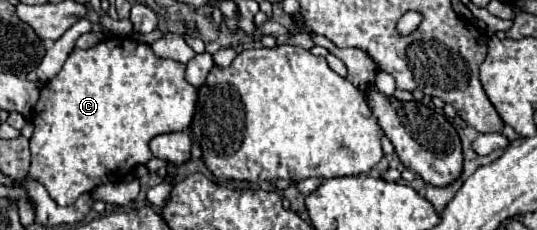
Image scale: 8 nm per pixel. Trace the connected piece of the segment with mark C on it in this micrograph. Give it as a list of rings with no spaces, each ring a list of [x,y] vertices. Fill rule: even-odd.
[[[115,36],[115,38],[105,38],[101,40],[97,46],[87,48],[87,50],[79,50],[75,48],[69,58],[65,60],[61,72],[49,80],[43,88],[41,88],[41,98],[33,108],[33,136],[29,140],[31,144],[31,168],[29,168],[29,178],[33,178],[35,182],[43,184],[49,192],[49,196],[59,204],[59,206],[69,206],[73,204],[81,194],[95,190],[99,184],[105,182],[119,182],[121,174],[131,172],[135,166],[139,164],[147,164],[151,160],[151,150],[149,150],[149,140],[157,134],[165,134],[165,132],[181,132],[187,130],[191,126],[193,114],[195,114],[195,102],[197,102],[197,88],[193,88],[187,80],[185,80],[185,64],[175,62],[175,60],[167,60],[167,58],[159,58],[153,54],[149,44],[141,44],[131,40],[129,36]]]

